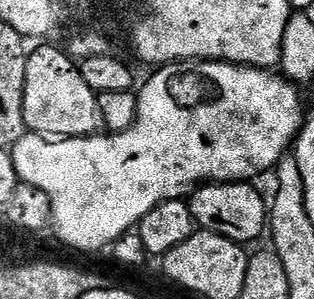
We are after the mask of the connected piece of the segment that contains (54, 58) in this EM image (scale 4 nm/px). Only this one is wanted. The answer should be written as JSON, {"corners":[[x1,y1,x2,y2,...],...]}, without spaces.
{"corners":[[40,44,29,53,26,64,26,84,24,85,24,124,33,134,42,134,45,138,63,140,66,138,87,138,101,129,99,97,82,80,79,65,69,58,63,49,52,44]]}

